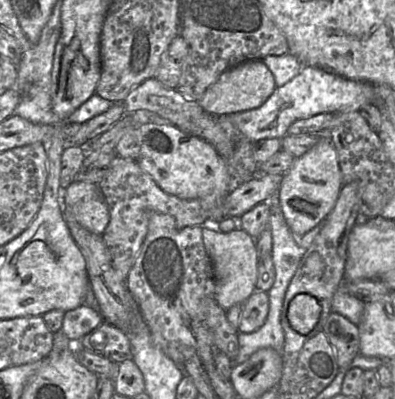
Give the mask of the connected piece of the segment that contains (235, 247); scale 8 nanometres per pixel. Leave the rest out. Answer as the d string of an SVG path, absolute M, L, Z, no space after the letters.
M240 227L230 232L203 228L203 242L213 266L215 301L224 310L235 304L244 304L256 290L258 275L256 240Z

